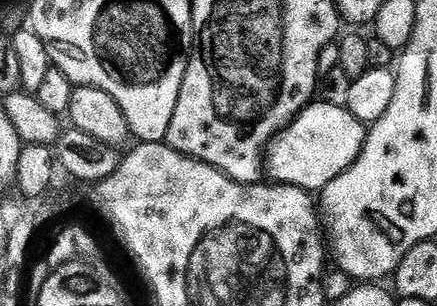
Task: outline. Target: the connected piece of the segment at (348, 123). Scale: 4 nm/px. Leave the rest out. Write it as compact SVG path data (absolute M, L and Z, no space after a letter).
M322 99L313 100L288 124L287 129L272 143L266 169L281 185L319 191L338 179L360 158L366 136L365 122L342 105L331 105Z

